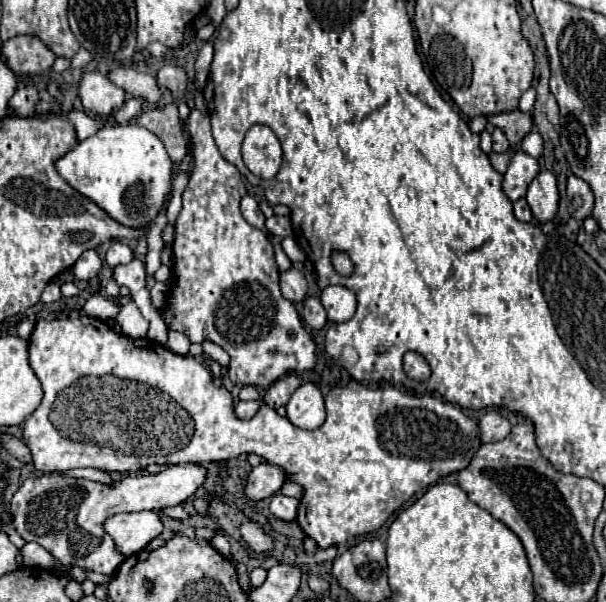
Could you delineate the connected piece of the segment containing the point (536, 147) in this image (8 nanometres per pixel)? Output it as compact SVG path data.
M529 132L523 140L521 140L521 150L529 152L533 158L539 158L543 154L543 138L539 132Z

